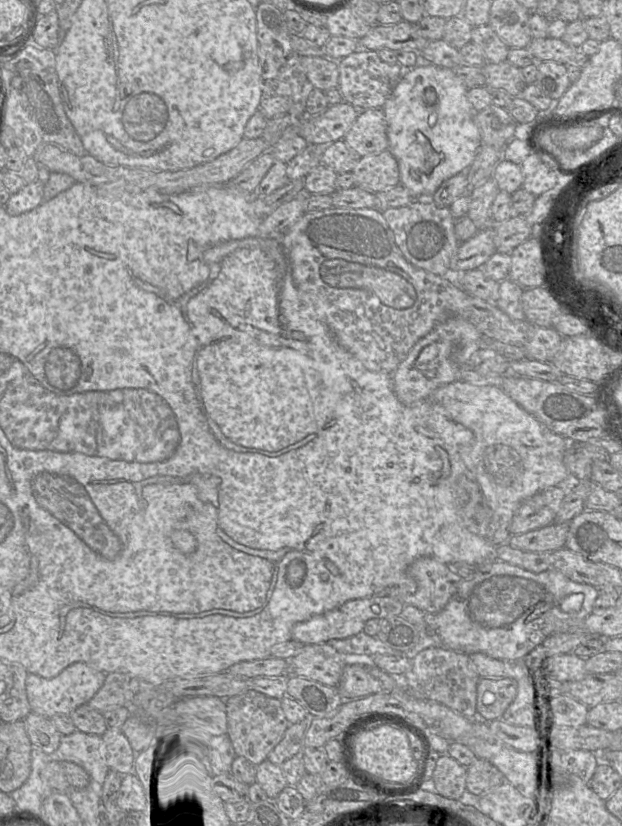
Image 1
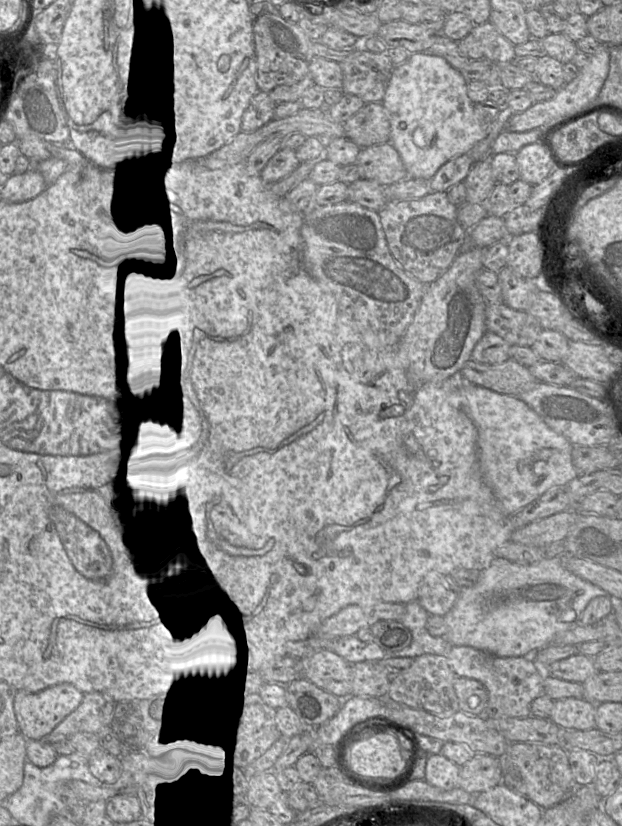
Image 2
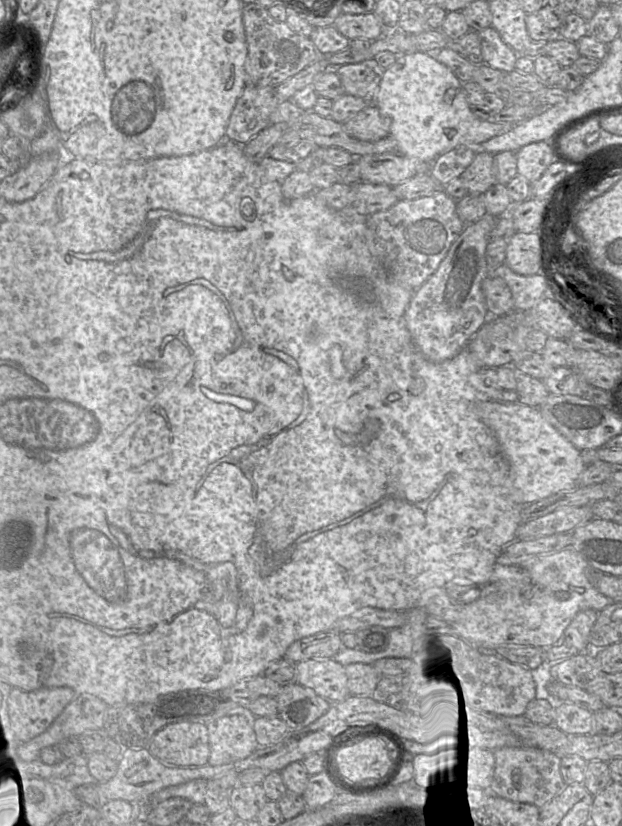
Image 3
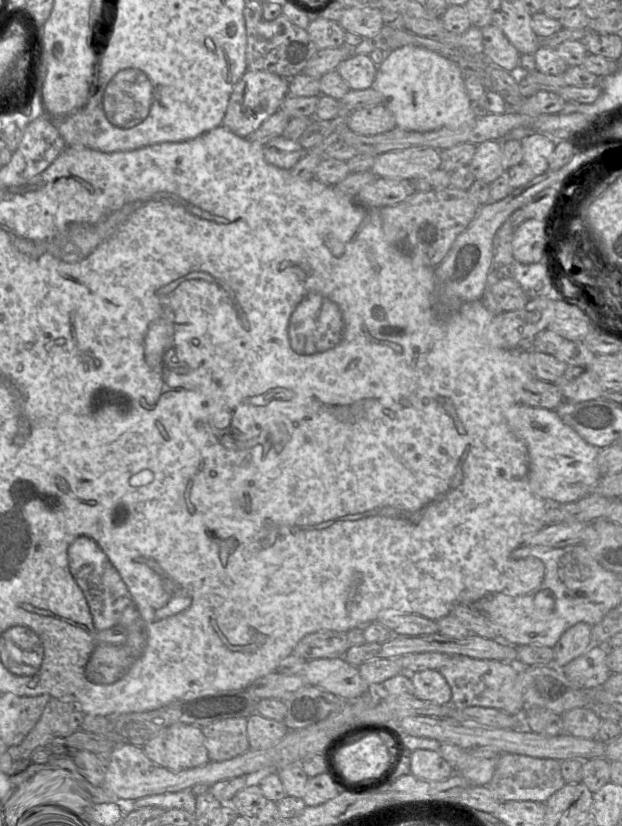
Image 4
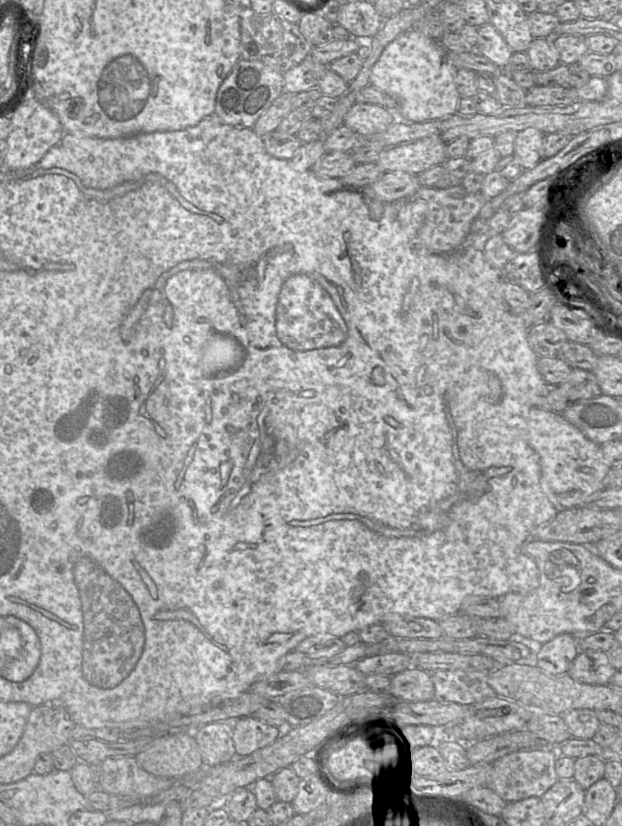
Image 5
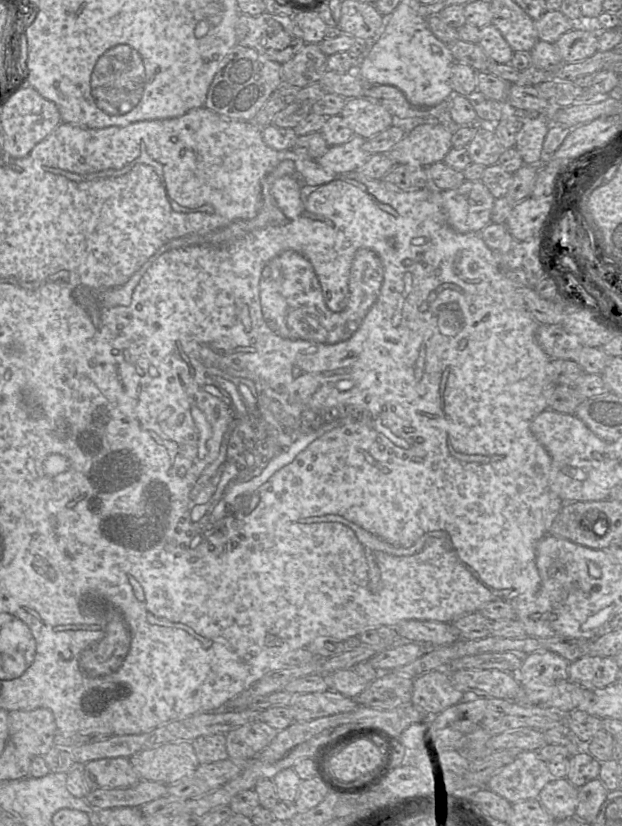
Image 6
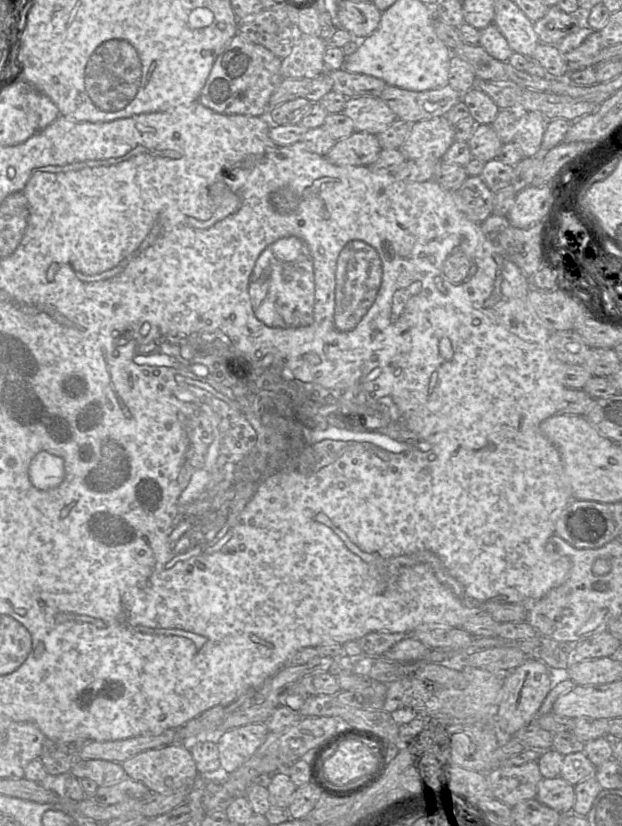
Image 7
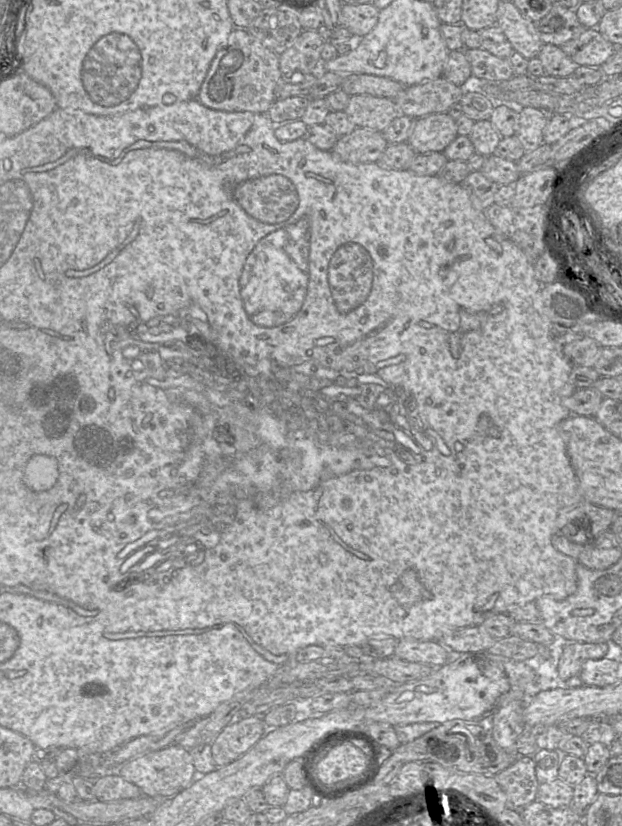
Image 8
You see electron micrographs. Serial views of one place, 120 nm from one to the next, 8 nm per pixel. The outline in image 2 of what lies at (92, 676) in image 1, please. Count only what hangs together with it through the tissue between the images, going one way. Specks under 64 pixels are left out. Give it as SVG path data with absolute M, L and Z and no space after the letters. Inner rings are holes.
M58 684L39 692L18 690L13 705L19 733L28 740L44 741L53 729L81 704L84 695L72 684Z

